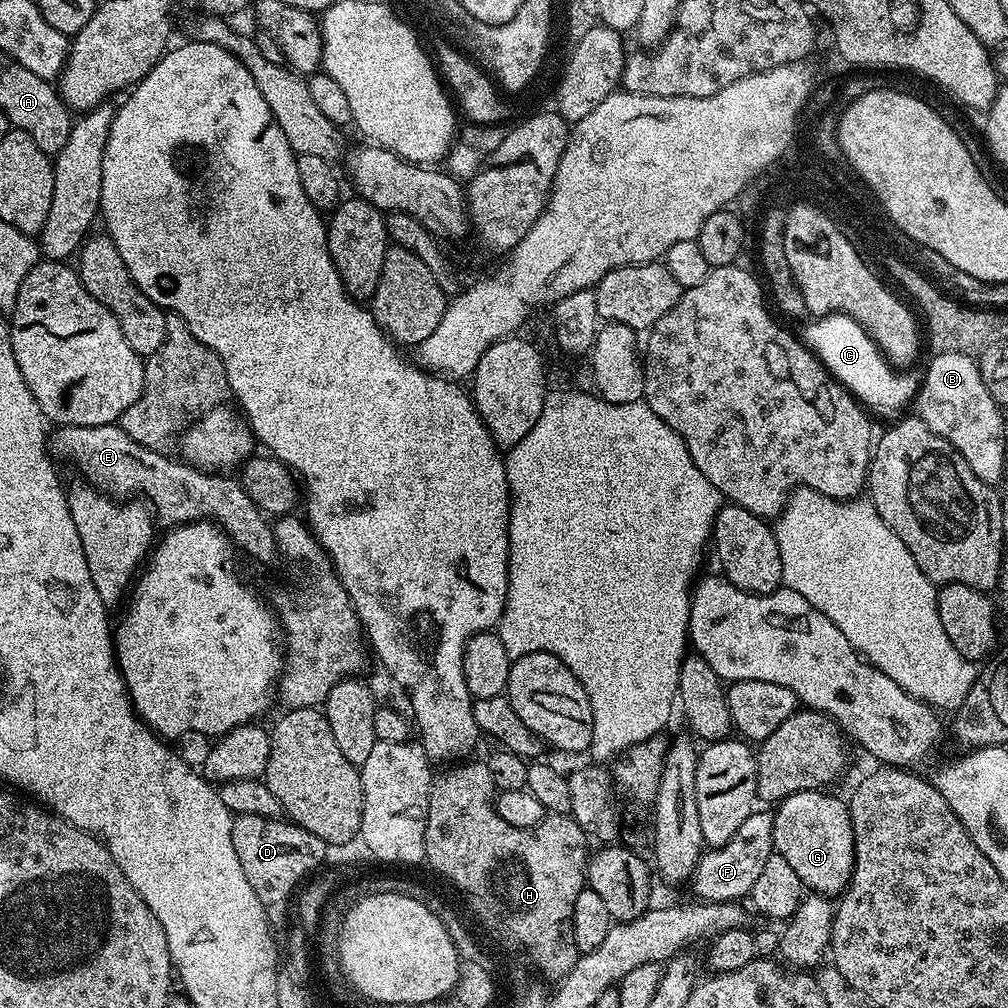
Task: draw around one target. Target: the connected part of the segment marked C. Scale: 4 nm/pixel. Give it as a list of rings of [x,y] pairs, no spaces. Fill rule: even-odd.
[[[826,315],[815,317],[800,333],[800,339],[808,349],[824,364],[824,368],[875,419],[892,422],[905,415],[906,409],[917,399],[923,384],[925,369],[913,366],[907,370],[896,369],[881,354],[880,348],[860,323],[854,322],[848,315]]]

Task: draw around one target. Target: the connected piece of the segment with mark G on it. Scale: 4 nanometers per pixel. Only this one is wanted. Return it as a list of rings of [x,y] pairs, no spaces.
[[[828,790],[795,792],[775,805],[772,847],[775,855],[790,862],[805,889],[836,898],[847,888],[852,877],[856,843],[847,803],[830,793]]]

